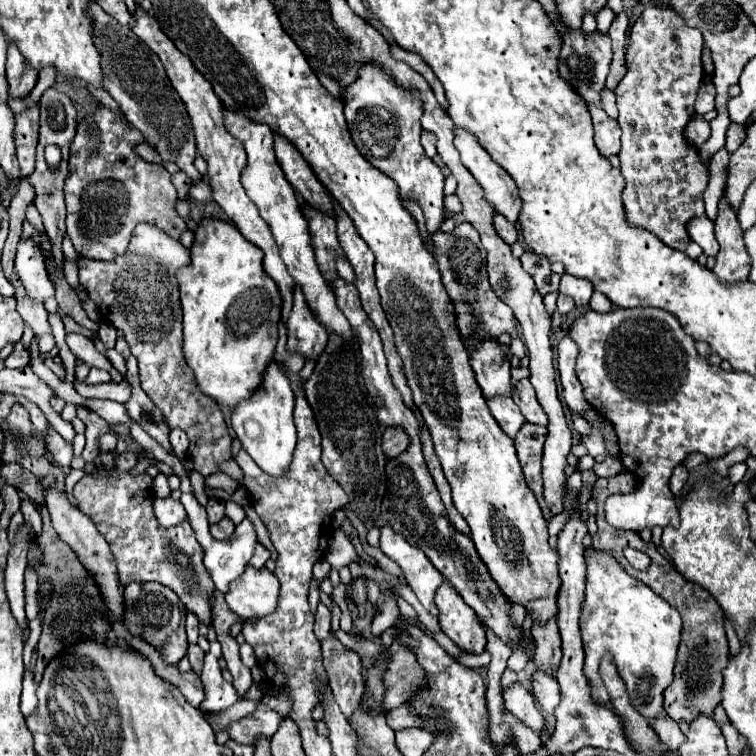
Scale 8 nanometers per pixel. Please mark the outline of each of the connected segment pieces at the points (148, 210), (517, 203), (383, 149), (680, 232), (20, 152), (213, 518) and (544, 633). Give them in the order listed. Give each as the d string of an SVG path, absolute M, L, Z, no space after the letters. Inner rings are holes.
M98 105L90 111L76 129L76 137L70 145L70 175L64 181L66 195L66 233L70 235L78 255L114 261L128 249L130 235L138 223L150 223L168 233L174 239L180 239L186 231L184 219L176 213L176 189L170 181L170 173L160 167L146 163L140 155L134 153L134 147L142 143L142 133L128 125L128 121L114 113L112 109ZM82 195L96 195L92 209L84 209Z
M454 127L454 145L460 151L462 163L486 191L486 199L510 223L516 223L518 213L522 209L522 201L512 177L492 161L488 151L482 149L476 137L472 133L466 133L466 129Z
M364 65L364 69L360 69L360 79L348 87L344 105L346 123L360 155L382 173L392 177L404 199L418 201L426 217L428 233L438 233L444 213L444 175L430 157L426 159L426 153L420 145L420 95L396 85L392 81L392 73L384 73L380 65Z
M646 7L640 19L630 29L630 43L626 49L626 75L614 89L618 97L618 125L622 129L622 149L620 157L620 171L626 179L626 189L622 193L626 217L632 225L644 227L654 233L660 241L668 247L686 251L690 241L686 233L686 223L692 217L704 215L704 201L702 193L708 187L708 167L700 161L698 151L684 141L684 125L694 115L694 101L704 77L702 69L702 33L698 29L688 27L682 17L672 9L658 9Z
M30 103L26 111L14 115L16 127L14 127L14 145L16 145L16 157L20 161L20 173L22 177L28 177L34 169L34 155L38 145L38 103Z
M210 497L208 505L206 505L206 513L208 513L210 525L212 525L212 523L218 523L218 521L224 517L224 505L222 505L218 499Z
M556 619L548 621L546 625L534 625L532 637L536 641L536 669L544 671L548 665L552 665L552 669L558 669L562 659L562 643Z

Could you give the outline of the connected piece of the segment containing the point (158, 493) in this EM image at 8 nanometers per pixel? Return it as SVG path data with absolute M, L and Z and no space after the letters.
M158 475L158 477L154 477L154 483L152 483L152 493L154 493L154 497L170 497L170 485L168 485L168 479L166 479L166 475Z

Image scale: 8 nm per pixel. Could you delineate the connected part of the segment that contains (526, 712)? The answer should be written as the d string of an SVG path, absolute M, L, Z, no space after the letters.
M514 683L504 691L504 705L514 717L520 717L524 725L536 729L536 733L544 729L544 717L536 707L534 695L528 689L524 689L520 683Z

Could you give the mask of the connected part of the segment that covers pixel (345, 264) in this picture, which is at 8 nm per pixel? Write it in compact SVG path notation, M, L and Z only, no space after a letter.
M340 257L338 259L338 267L336 267L336 273L338 273L338 277L340 279L344 279L344 281L348 281L348 283L354 283L356 279L356 275L354 275L354 269L352 269L352 265L350 265L350 261L346 259L346 257Z

